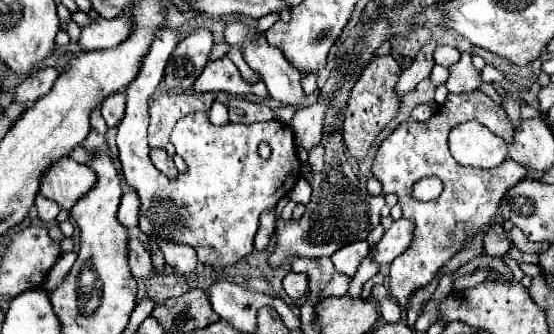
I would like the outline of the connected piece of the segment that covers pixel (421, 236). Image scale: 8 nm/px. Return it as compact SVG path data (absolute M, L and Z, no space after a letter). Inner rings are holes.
M473 90L467 94L449 94L441 110L427 122L403 122L391 136L381 142L377 156L373 158L371 172L381 180L383 192L395 194L399 198L397 204L403 210L403 218L415 224L411 246L401 256L397 256L389 270L389 290L391 296L397 298L401 308L407 308L409 296L417 288L427 286L435 278L437 270L453 254L457 254L467 240L471 240L481 228L493 222L505 192L511 188L511 184L517 184L527 174L527 170L513 158L505 158L497 168L491 170L465 168L457 164L449 154L447 136L453 126L467 120L481 122L507 144L511 144L513 140L513 124L507 118L505 110L485 92ZM425 176L437 176L443 182L441 196L429 202L413 198L413 184Z

